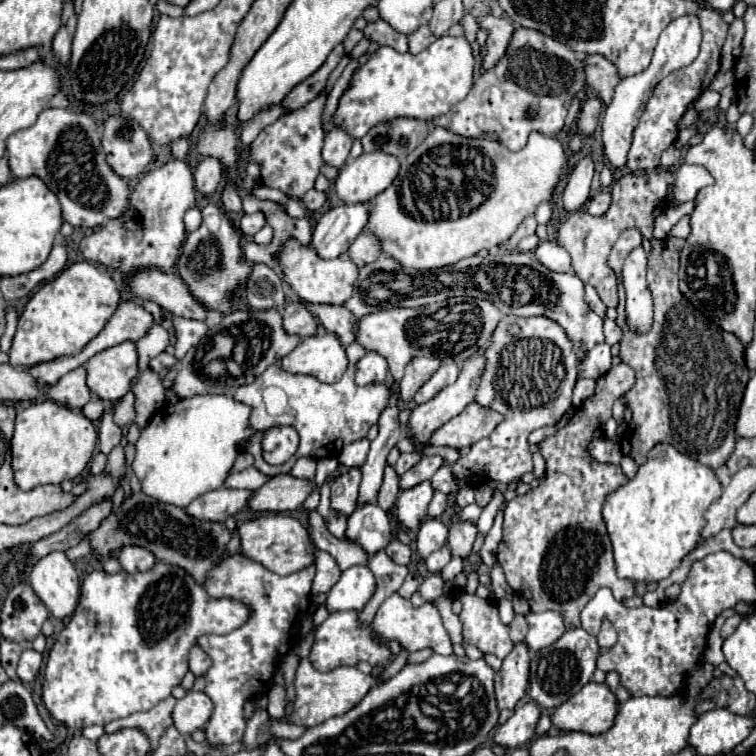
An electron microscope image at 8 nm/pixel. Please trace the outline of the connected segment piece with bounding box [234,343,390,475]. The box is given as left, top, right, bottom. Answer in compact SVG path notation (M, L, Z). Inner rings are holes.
M350 343L346 347L346 357L348 357L348 369L344 373L344 377L332 385L328 383L322 383L318 381L316 377L312 375L292 375L292 373L286 373L282 367L278 365L270 365L254 383L250 385L242 385L236 389L234 393L234 399L244 403L244 405L250 405L252 407L252 415L250 415L250 427L254 429L254 435L252 439L248 441L242 441L240 443L240 451L248 451L252 457L254 457L254 467L264 473L264 475L278 475L278 473L288 473L294 465L296 459L300 457L312 457L312 459L328 459L328 457L338 457L342 447L346 443L354 443L358 439L364 439L368 429L378 421L378 415L382 411L382 407L386 407L388 403L388 395L390 395L390 389L384 385L384 383L370 383L370 385L356 385L354 383L354 373L356 373L356 361L366 353L364 347L360 347L358 343ZM270 385L276 385L276 387L282 387L288 395L288 409L284 415L278 415L278 417L270 417L262 405L262 389L264 387L270 387ZM282 425L288 425L288 427L294 427L300 435L300 447L296 451L296 455L286 461L284 465L280 467L274 467L274 465L268 465L264 459L262 459L262 439L264 439L264 433L272 427L282 427Z

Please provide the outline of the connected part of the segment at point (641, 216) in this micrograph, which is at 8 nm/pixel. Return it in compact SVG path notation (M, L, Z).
M648 171L648 173L638 173L638 175L626 173L620 179L616 179L612 185L614 203L606 215L590 217L584 211L576 211L560 225L558 243L570 253L572 269L584 283L590 283L598 291L600 299L606 307L618 305L616 275L608 265L608 255L612 251L612 245L616 243L618 235L630 227L638 229L646 239L652 239L654 219L662 213L662 209L666 209L666 189L672 181L674 181L674 177L670 171L662 171L662 173Z

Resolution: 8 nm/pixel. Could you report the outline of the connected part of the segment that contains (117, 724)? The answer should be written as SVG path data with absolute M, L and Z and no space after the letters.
M166 697L162 703L158 703L150 711L132 713L130 717L116 719L116 721L108 723L104 729L106 729L106 733L116 733L116 731L120 731L124 727L136 727L144 735L148 735L148 739L152 743L152 749L154 749L158 745L158 739L162 737L162 733L172 725L172 709L174 709L174 703L176 703L174 697Z

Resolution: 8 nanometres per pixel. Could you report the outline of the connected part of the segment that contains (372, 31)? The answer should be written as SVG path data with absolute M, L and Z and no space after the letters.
M376 21L376 23L368 23L364 29L364 37L370 39L372 43L378 45L388 45L392 49L396 49L398 53L406 53L408 51L408 39L406 35L394 31L386 21Z

